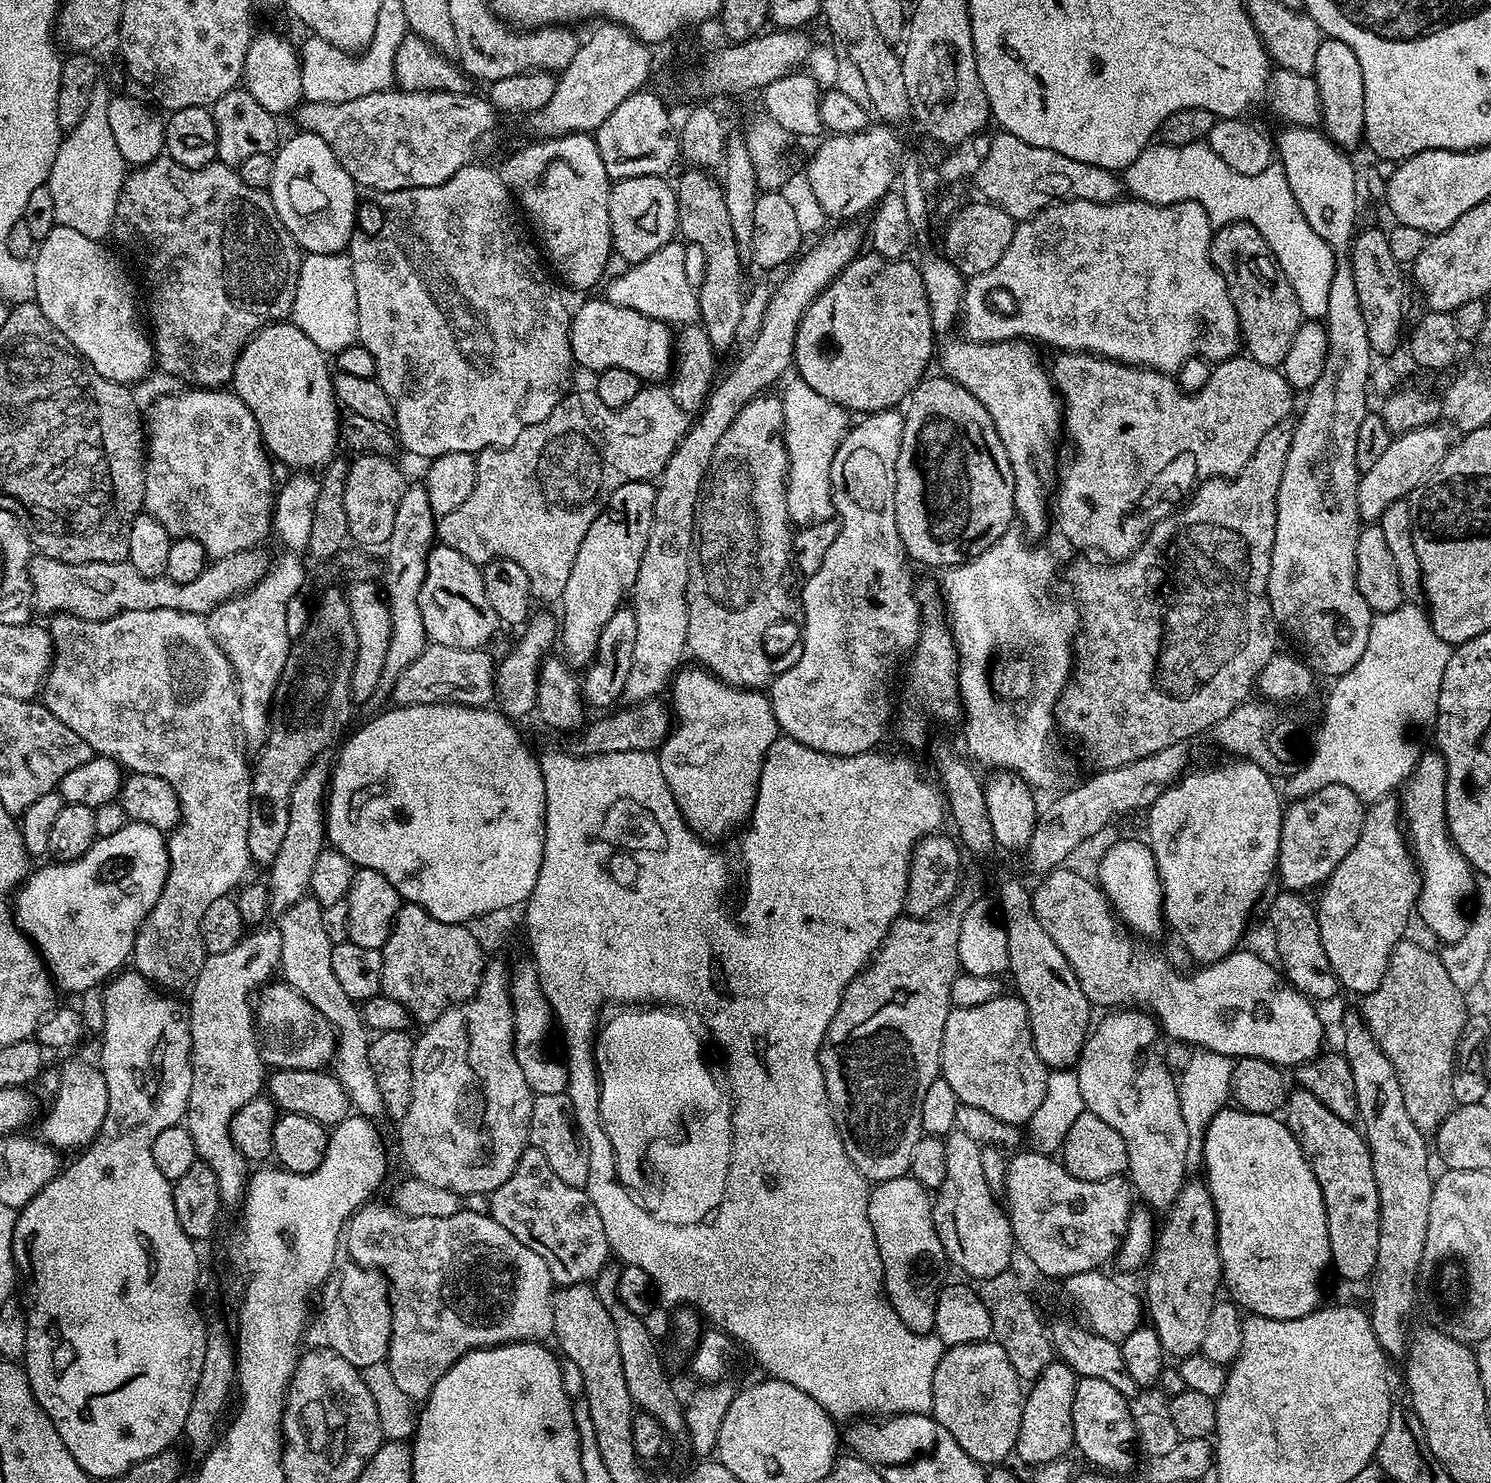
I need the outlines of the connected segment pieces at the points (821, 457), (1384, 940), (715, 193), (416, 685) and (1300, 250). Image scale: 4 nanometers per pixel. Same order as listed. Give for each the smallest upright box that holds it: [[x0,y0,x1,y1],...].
[[784,378,850,526],[1316,798,1420,998],[676,168,746,354],[390,643,496,708],[1122,142,1336,320]]

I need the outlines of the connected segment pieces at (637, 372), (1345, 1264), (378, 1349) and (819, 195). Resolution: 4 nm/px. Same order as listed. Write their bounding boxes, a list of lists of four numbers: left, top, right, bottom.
[[572,299,674,382],[1282,1087,1380,1280],[323,1262,392,1370],[808,122,906,222]]

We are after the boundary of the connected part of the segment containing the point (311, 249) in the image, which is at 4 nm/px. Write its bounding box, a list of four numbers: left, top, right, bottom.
[270,130,358,253]

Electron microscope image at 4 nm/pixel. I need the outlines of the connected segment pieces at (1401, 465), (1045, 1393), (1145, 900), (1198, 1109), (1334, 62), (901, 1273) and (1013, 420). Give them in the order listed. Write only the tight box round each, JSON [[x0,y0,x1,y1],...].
[[1356,427,1450,521],[1015,1362,1077,1466],[1098,839,1165,938],[1178,1049,1233,1168],[1312,39,1366,150],[868,1174,946,1332],[938,339,1062,537]]

